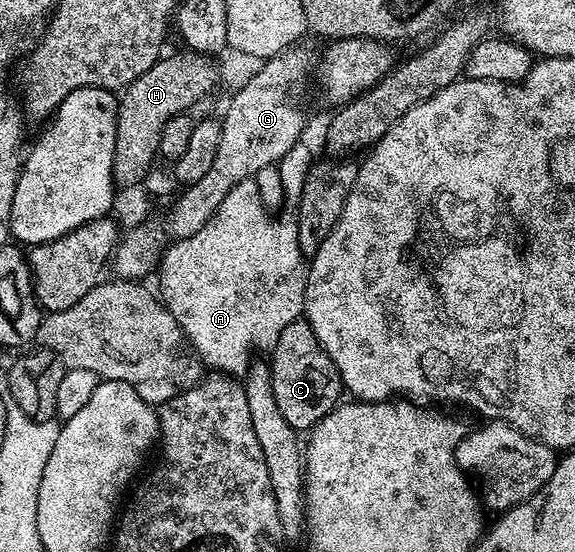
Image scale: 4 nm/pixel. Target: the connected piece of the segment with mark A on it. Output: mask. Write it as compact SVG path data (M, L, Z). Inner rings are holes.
M240 181L226 194L218 212L197 233L169 245L160 259L159 293L164 305L180 325L185 339L212 366L210 368L219 373L245 375L253 361L254 350L269 351L282 329L303 315L308 278L296 278L296 262L301 262L306 256L298 244L295 215L288 212L279 218L274 216L256 196L255 181ZM256 214L260 214L260 226L268 226L268 230L276 230L276 234L264 234L256 224Z

